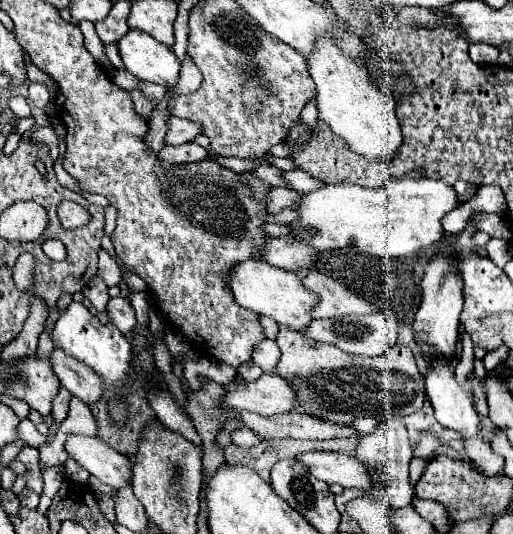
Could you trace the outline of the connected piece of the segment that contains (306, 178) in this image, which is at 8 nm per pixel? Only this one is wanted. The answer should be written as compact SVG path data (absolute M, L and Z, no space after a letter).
M295 169L295 171L285 171L283 173L289 187L295 189L295 191L303 191L303 193L309 193L309 191L315 191L319 187L325 187L323 181L319 181L317 177L311 177L309 173L303 173L301 169Z

